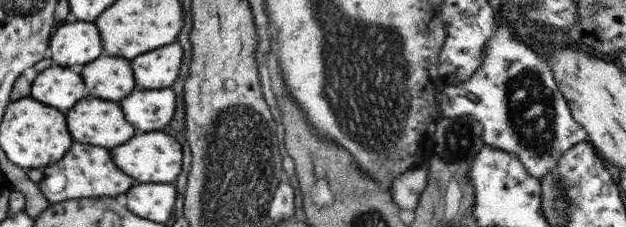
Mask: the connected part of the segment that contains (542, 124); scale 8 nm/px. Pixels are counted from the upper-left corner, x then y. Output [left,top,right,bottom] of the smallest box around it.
[438,24,587,179]

